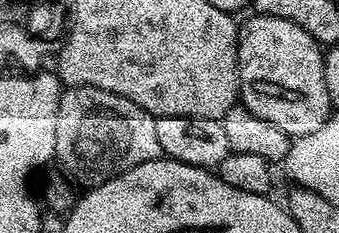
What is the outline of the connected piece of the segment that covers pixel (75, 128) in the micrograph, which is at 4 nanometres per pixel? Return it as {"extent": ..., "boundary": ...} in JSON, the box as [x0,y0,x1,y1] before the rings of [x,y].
{"extent":[54,87,162,189],"boundary":[[[68,87],[60,95],[54,159],[57,161],[58,167],[65,173],[67,180],[76,185],[83,184],[84,189],[96,188],[99,184],[109,182],[113,178],[133,170],[133,166],[153,162],[162,156],[161,142],[157,139],[155,117],[129,98],[121,98],[112,92],[89,87]]]}

